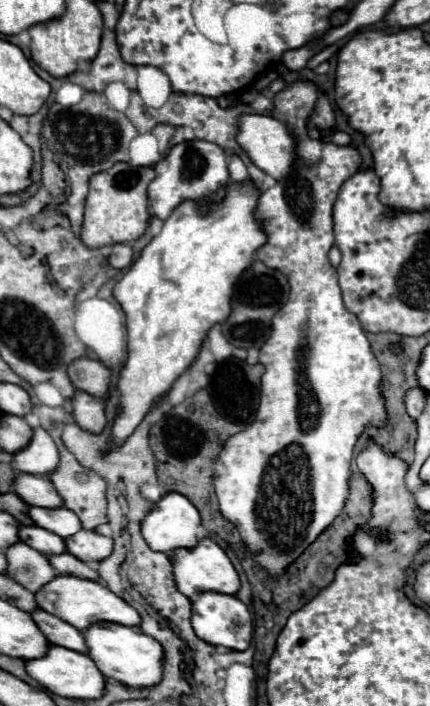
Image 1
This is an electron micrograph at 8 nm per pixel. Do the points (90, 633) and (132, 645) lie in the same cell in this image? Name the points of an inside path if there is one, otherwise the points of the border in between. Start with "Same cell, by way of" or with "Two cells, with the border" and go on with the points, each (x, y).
Same cell, by way of (111, 642)

